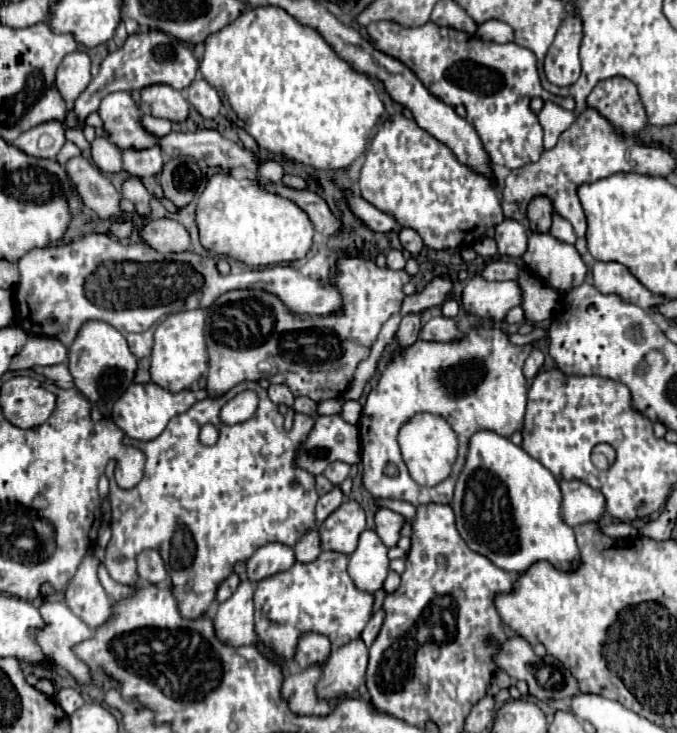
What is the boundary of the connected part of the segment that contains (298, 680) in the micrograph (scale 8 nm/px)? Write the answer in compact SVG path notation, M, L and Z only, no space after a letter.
M313 664L301 670L299 674L291 674L285 678L283 696L287 698L293 712L319 714L319 716L325 716L331 712L331 708L327 708L327 700L317 700L315 686L321 680L321 674L323 674L323 666Z

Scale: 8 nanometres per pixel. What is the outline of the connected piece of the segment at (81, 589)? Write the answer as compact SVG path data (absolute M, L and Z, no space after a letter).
M87 554L65 590L65 604L89 626L97 628L111 616L111 600L97 578L97 558Z

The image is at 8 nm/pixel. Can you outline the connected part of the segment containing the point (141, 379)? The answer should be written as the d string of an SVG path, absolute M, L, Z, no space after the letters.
M141 358L139 360L139 368L135 372L135 382L139 384L147 384L151 378L149 378L149 358Z

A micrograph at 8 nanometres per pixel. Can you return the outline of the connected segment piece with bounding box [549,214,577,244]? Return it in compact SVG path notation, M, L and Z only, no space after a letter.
M559 214L553 216L553 224L551 224L551 236L563 240L563 242L569 242L569 244L575 244L575 232L571 228L571 224L567 224L567 220L563 220Z

